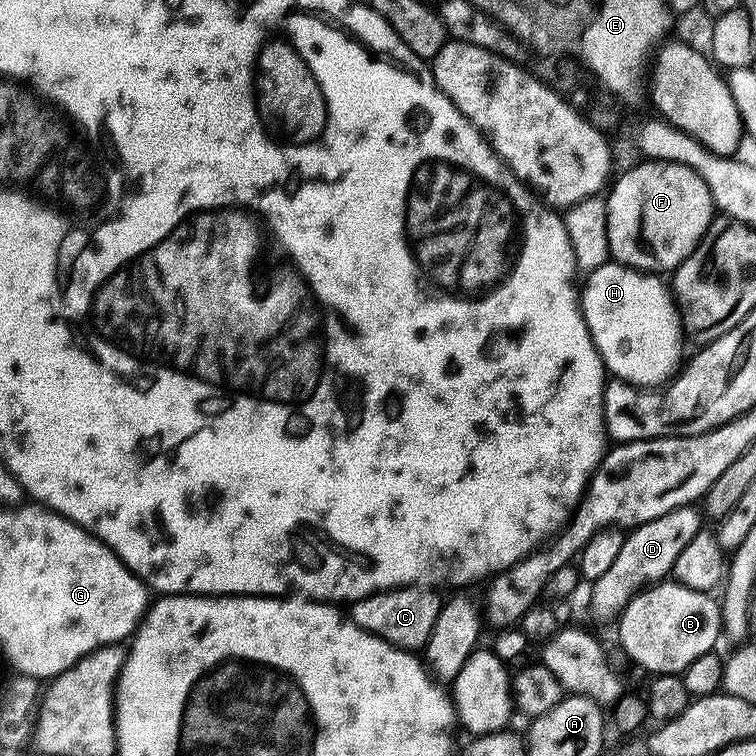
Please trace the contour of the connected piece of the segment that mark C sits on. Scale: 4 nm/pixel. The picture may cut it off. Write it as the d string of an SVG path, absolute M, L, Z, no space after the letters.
M413 586L410 588L393 588L390 592L376 592L365 600L357 600L351 605L350 618L359 628L367 630L371 636L403 649L408 653L415 653L415 648L427 649L428 639L434 630L434 622L438 618L442 607L437 593L427 586Z

